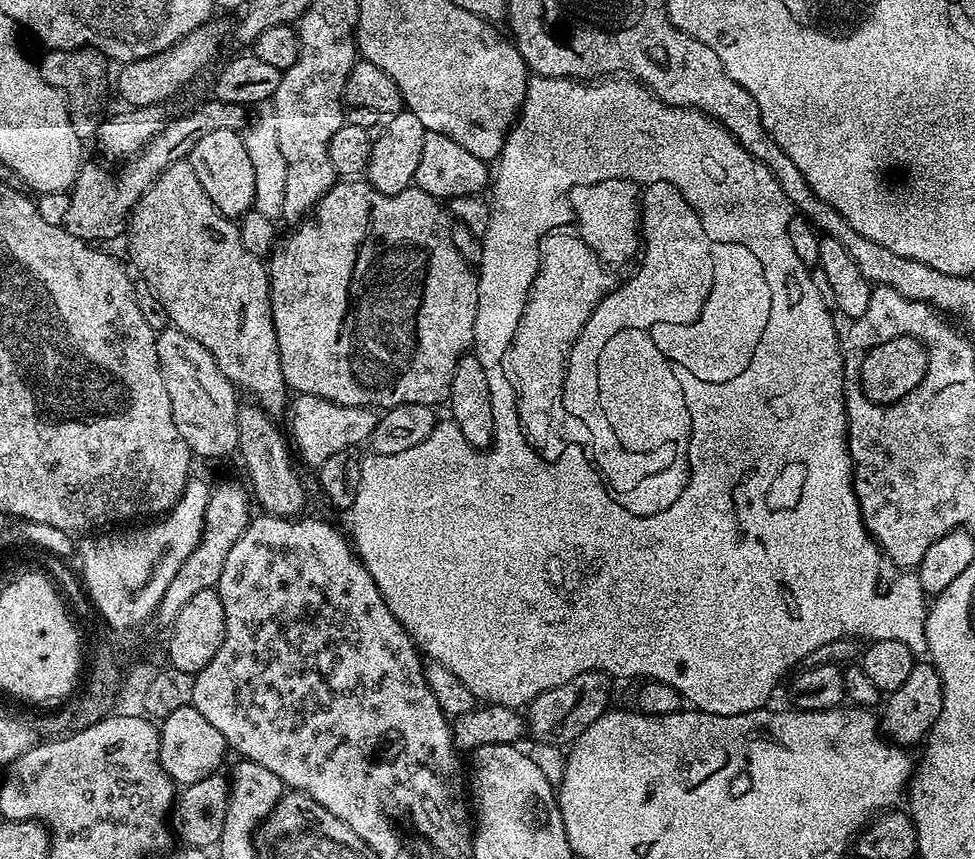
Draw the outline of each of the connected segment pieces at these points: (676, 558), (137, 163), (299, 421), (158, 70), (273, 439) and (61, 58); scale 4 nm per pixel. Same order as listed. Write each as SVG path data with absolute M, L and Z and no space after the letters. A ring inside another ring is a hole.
M533 75L529 79L520 115L516 117L515 124L508 130L508 137L504 139L504 149L499 154L494 179L490 184L490 226L482 238L482 262L478 265L474 355L484 364L488 377L494 377L492 395L497 401L505 400L506 415L516 415L518 422L528 425L528 432L532 432L532 428L544 428L544 424L548 424L548 428L556 424L552 416L556 416L556 404L559 403L557 389L560 388L565 352L572 342L572 336L580 330L580 325L586 324L590 314L594 313L596 304L605 296L600 293L600 276L592 272L592 257L595 253L580 236L578 228L570 223L573 219L570 194L571 188L576 184L596 184L606 179L620 179L648 184L670 182L676 186L685 196L684 204L698 220L700 230L709 235L706 244L694 244L688 248L706 248L710 268L714 264L712 252L716 248L716 292L712 292L712 304L708 304L708 312L704 306L698 306L690 309L691 320L672 322L666 318L650 325L633 326L628 331L615 332L613 341L620 342L626 350L630 370L628 382L624 380L622 394L608 392L608 398L602 398L602 406L606 406L602 408L602 414L592 414L594 418L590 418L590 422L594 422L594 428L598 428L591 431L593 434L604 434L604 442L610 442L614 434L614 470L606 468L612 466L612 462L606 462L604 454L602 460L598 458L607 484L598 486L591 484L588 476L576 476L576 460L572 460L572 456L568 456L568 460L560 460L556 468L552 468L552 464L544 464L544 460L536 460L532 452L528 451L527 445L518 442L517 435L497 435L492 447L487 450L470 446L462 430L458 430L451 419L444 418L436 423L430 438L418 442L418 446L413 446L411 450L402 450L402 454L389 456L368 454L368 457L363 457L358 494L350 509L350 540L356 555L364 563L366 570L371 572L380 593L384 595L384 601L390 606L398 622L414 637L419 651L427 659L436 660L458 674L458 678L462 678L462 682L466 682L468 689L475 694L477 701L485 705L501 704L520 710L531 704L534 698L538 698L538 694L546 694L546 690L554 690L554 686L562 686L578 674L607 672L612 678L640 676L644 680L666 682L683 694L685 701L695 711L733 716L765 707L776 683L784 675L787 677L797 667L795 664L799 660L807 661L812 651L834 639L853 637L864 642L897 640L910 646L914 654L927 653L926 618L929 605L924 590L919 585L918 576L908 570L893 571L888 592L880 592L880 575L884 572L886 557L880 545L872 539L860 512L860 501L856 498L854 465L848 450L848 413L844 411L842 336L839 331L836 333L836 324L832 321L833 309L822 302L822 294L818 294L818 289L810 282L809 268L804 265L802 258L798 258L798 254L794 254L794 246L790 246L788 227L794 215L792 203L788 201L772 171L754 159L717 120L699 112L697 108L679 108L662 102L635 78L612 79L616 78L585 82L580 78L567 80ZM660 324L668 324L668 328L686 328L684 342L672 340L676 342L676 346L672 346L672 342L670 346L648 346L654 344L653 336ZM632 334L636 334L642 344L646 338L646 352L656 354L656 351L662 350L664 356L654 356L654 360L646 358L646 362L644 358L634 358ZM510 352L517 352L519 357L528 360L528 364L524 364L524 372L536 372L536 376L520 376L520 368L516 368L516 372L498 371L498 365ZM755 352L756 364L748 364ZM670 362L682 366L690 374L694 374L694 378L708 382L708 420L699 418L696 408L684 403L684 392L678 386L678 378L674 378ZM519 384L540 384L540 388L524 388L524 392L519 392L516 389ZM536 416L540 416L544 424L532 424Z
M209 98L205 104L197 106L193 112L188 112L185 116L180 116L177 120L169 119L164 127L160 129L160 133L142 149L142 151L132 157L131 160L119 165L120 173L115 176L112 172L107 172L104 168L99 168L96 164L81 163L78 178L72 183L70 195L72 205L70 211L66 213L66 222L62 225L70 234L74 234L74 238L82 238L89 242L104 242L100 240L116 240L125 235L128 226L128 217L131 216L136 203L142 198L142 194L159 178L159 176L168 169L170 165L179 160L185 159L194 150L194 146L198 146L205 134L211 134L214 130L234 130L240 132L245 127L244 112L245 105L231 104L230 102L222 102L215 98Z
M314 394L293 395L290 400L290 415L287 417L288 424L292 427L291 443L298 456L300 451L301 458L312 467L312 470L320 469L322 462L326 462L330 454L355 449L355 444L367 445L372 439L377 419L377 413L371 408L342 406L338 402L330 402Z
M209 22L203 24L202 27L196 28L190 34L186 34L176 43L172 44L166 50L162 50L158 54L154 54L150 58L142 58L141 60L135 60L129 64L119 65L118 71L114 76L114 88L120 91L120 96L125 100L125 105L131 106L132 108L145 108L151 104L157 106L167 105L167 100L171 96L176 96L216 55L220 52L220 36L216 33L215 23Z
M255 402L240 404L238 410L238 446L236 452L244 463L244 472L248 475L247 487L253 501L261 504L263 511L269 516L287 516L296 518L301 515L306 497L306 484L296 473L292 465L293 453L290 451L289 441L280 433L277 421L268 413L262 411Z
M89 47L49 49L44 55L46 56L38 64L43 80L63 93L64 99L68 101L68 112L71 114L75 134L84 142L93 139L104 119L108 88L110 92L108 58L96 48Z

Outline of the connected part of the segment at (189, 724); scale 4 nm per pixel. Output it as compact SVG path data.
M193 704L174 710L166 719L159 721L160 730L160 761L172 783L177 786L187 786L194 782L202 782L202 778L215 776L221 771L220 763L224 760L224 752L229 751L222 734L212 723L206 722L202 714Z

